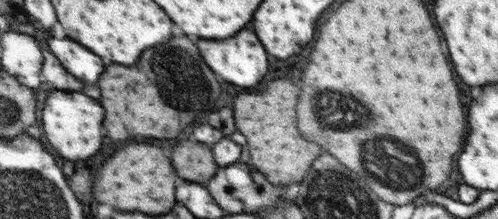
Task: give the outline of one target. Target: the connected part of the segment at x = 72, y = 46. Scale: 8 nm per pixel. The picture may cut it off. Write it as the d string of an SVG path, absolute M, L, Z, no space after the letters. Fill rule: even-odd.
M57 37L47 40L50 51L57 56L73 76L81 78L83 82L97 82L105 72L103 58L93 54L89 48L81 46L75 40L57 40Z

